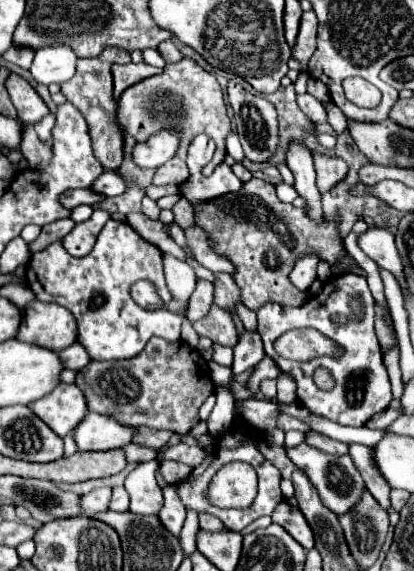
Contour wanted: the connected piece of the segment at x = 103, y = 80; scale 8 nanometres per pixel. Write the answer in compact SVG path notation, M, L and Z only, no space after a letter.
M106 48L100 56L80 58L74 78L62 84L62 94L68 98L68 102L72 102L82 112L82 116L88 122L90 138L92 138L92 150L94 150L94 156L98 158L98 162L104 166L104 170L118 170L118 166L122 164L122 130L120 130L120 126L116 122L116 106L118 104L112 98L112 72L110 72L110 66L114 62L128 64L130 62L130 52L122 52L122 48Z

